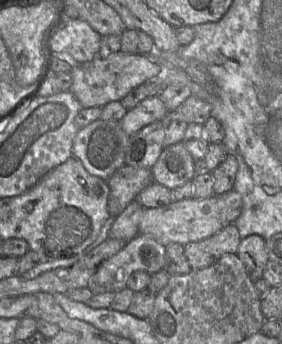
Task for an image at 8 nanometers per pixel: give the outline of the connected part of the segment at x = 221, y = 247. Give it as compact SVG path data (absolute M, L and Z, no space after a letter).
M229 224L209 238L184 245L184 255L192 270L200 270L211 266L225 254L236 254L240 241L237 227Z

